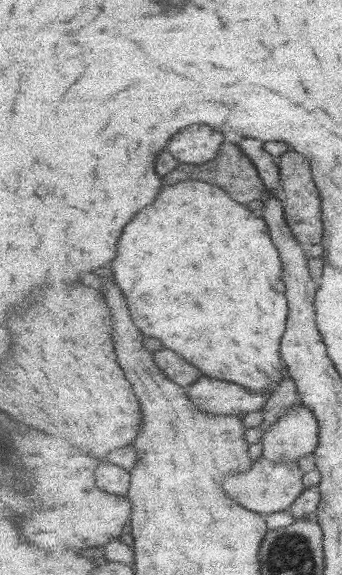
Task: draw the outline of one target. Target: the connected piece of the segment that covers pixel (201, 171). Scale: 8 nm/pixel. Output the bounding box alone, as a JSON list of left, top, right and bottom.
[163,142,266,205]

